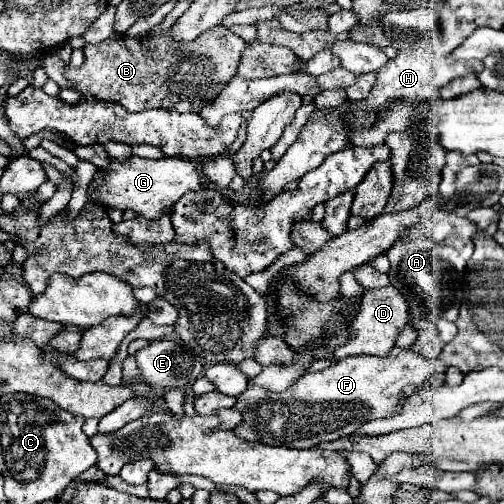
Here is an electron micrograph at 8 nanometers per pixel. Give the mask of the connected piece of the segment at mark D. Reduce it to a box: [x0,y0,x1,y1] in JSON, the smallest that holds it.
[333,288,409,362]

